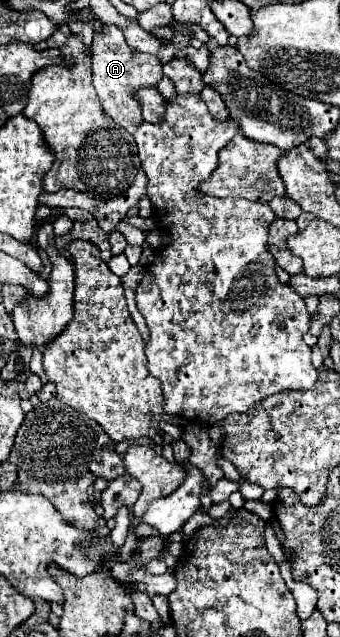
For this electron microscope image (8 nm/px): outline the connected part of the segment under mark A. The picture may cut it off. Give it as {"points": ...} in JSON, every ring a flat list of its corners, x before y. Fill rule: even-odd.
{"points":[[103,26,103,30,97,32,93,38,91,62,93,62,93,84,101,100,103,112,111,116,127,132,134,134,143,122,141,106,135,100,135,90,137,86,141,88,141,86,159,84,159,80,163,78,159,58,153,54,141,54,129,48,125,42,125,36,121,34,121,30,117,30,117,26]]}

